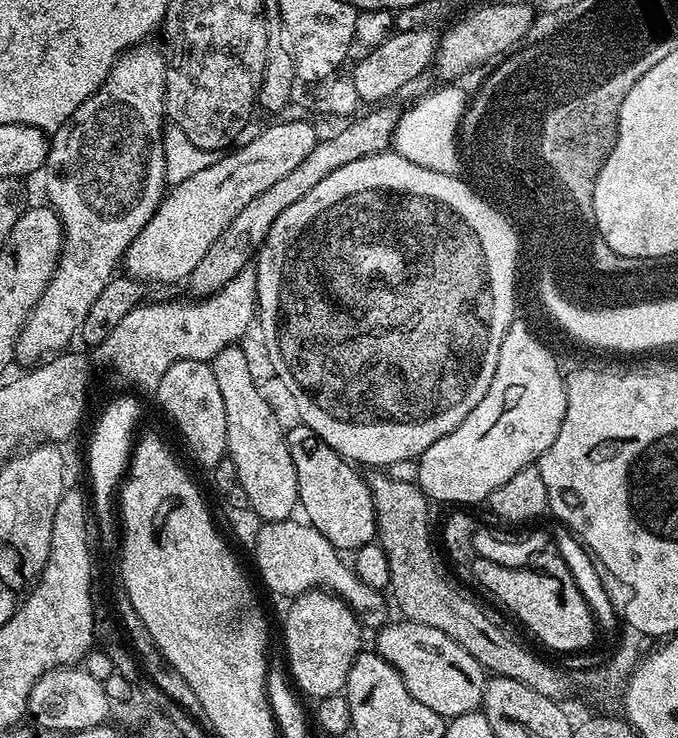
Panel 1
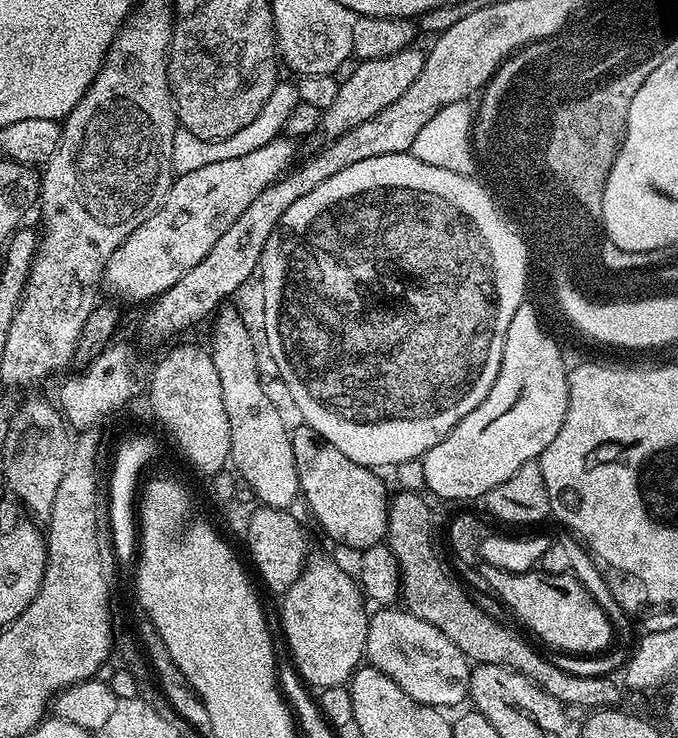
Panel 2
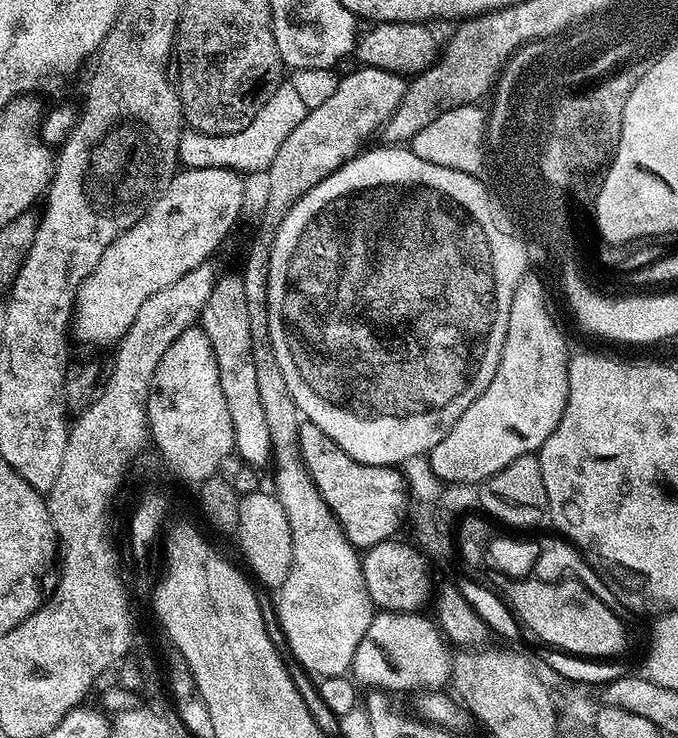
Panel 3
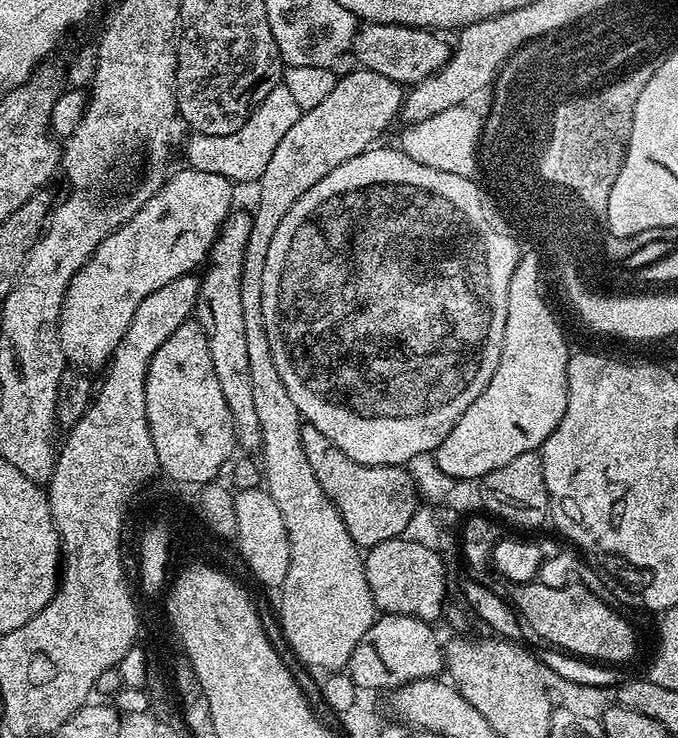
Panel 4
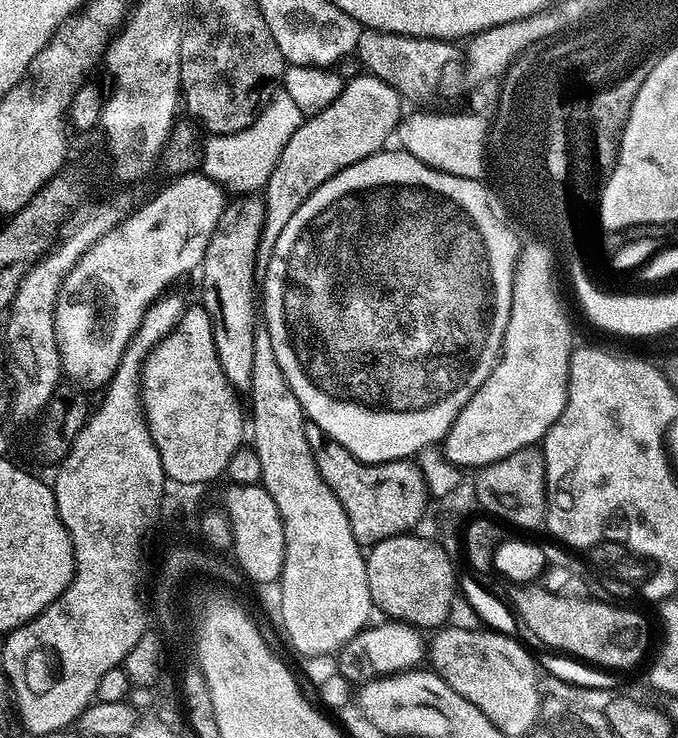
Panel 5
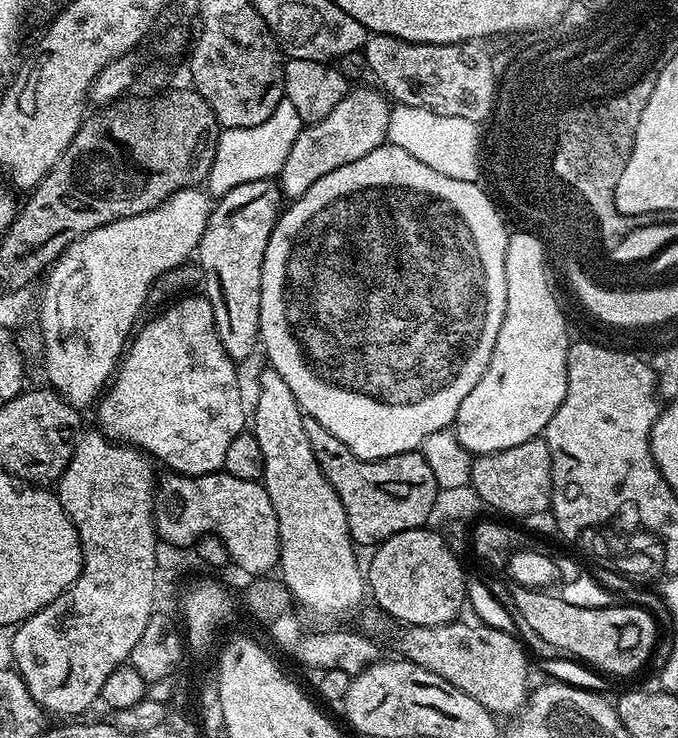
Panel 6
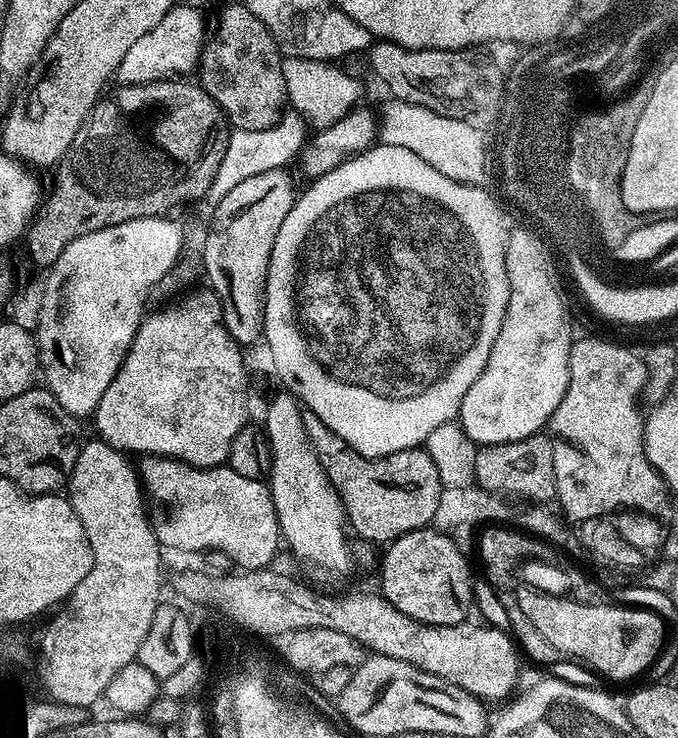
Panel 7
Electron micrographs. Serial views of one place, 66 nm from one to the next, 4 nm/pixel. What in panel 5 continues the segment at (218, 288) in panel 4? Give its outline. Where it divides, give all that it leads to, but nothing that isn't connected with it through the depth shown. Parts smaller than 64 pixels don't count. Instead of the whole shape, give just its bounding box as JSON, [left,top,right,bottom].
[202,194,264,390]

